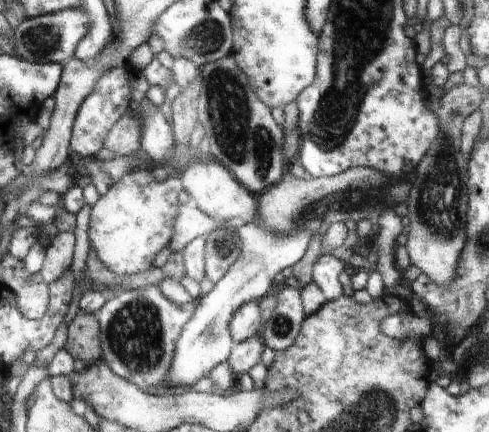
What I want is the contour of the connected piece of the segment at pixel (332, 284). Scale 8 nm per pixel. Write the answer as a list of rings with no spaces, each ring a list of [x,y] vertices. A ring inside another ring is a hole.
[[[322,255],[313,267],[313,281],[320,287],[326,301],[337,300],[343,294],[343,287],[339,282],[341,272],[350,268],[344,261],[333,255]]]

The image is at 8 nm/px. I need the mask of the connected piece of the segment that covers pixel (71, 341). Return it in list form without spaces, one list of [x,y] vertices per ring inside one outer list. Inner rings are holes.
[[[78,312],[68,328],[68,341],[64,349],[74,358],[82,360],[86,366],[102,358],[100,324],[94,315]]]

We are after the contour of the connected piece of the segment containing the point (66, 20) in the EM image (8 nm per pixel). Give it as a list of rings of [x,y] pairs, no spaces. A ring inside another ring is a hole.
[[[63,11],[57,14],[26,18],[16,29],[12,42],[16,57],[36,63],[60,63],[73,56],[77,43],[87,34],[89,15],[83,11]]]

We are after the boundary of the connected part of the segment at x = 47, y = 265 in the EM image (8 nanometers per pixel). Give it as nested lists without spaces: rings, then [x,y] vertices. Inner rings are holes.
[[[58,232],[52,243],[47,246],[44,264],[39,271],[46,285],[58,281],[70,269],[73,261],[75,236],[72,232]]]

